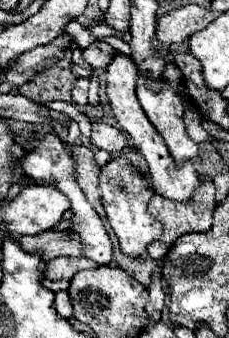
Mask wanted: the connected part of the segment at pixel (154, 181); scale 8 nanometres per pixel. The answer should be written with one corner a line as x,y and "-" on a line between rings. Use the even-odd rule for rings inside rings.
115,55
113,63
109,63
109,67
107,67
107,81
109,81
107,97
109,97
111,109
115,113
115,119
117,119
119,127
127,135
131,135
135,149
147,159
151,185
153,185
155,193
167,197
167,199
173,199
173,201
189,201
195,187
199,187
199,175
189,161
183,161
181,165
177,165
173,161
173,157
167,153
167,145
165,145
163,137
153,129
149,119
145,119
145,113
141,111
141,105
137,103
137,95
135,95
135,81
137,81
135,63
131,63
131,59
127,55

